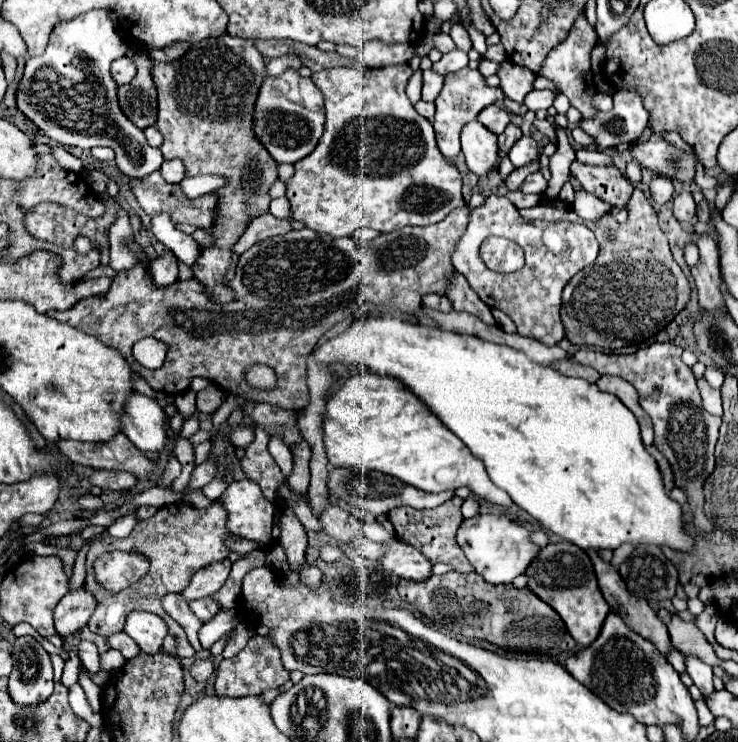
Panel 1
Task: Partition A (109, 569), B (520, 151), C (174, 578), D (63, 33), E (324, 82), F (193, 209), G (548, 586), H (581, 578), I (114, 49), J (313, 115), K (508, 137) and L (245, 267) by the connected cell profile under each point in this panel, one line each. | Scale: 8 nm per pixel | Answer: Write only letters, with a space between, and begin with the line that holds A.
A
B
C
D I
E
F
G H
J
K
L

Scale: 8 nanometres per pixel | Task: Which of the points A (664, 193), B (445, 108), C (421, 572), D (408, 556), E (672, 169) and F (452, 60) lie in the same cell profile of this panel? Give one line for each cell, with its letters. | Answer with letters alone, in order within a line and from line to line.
A
B
C D
E
F

